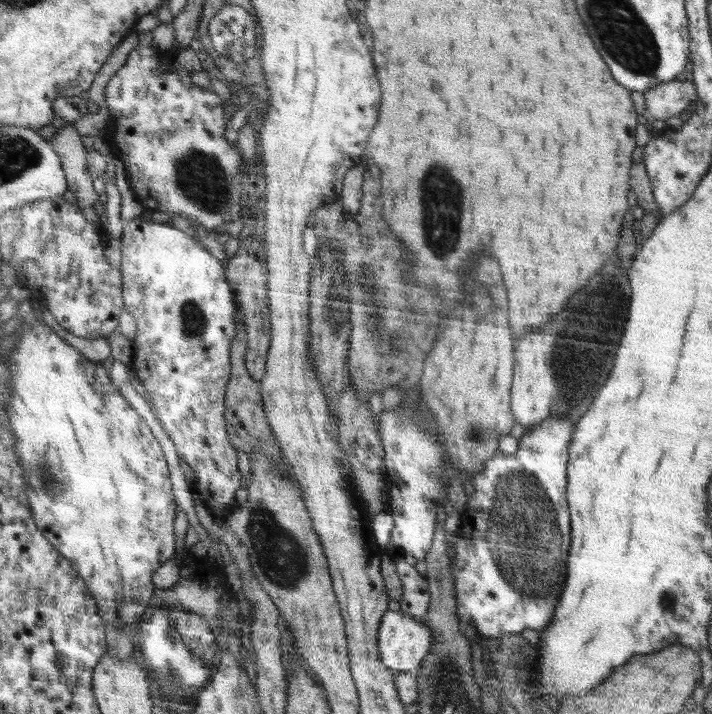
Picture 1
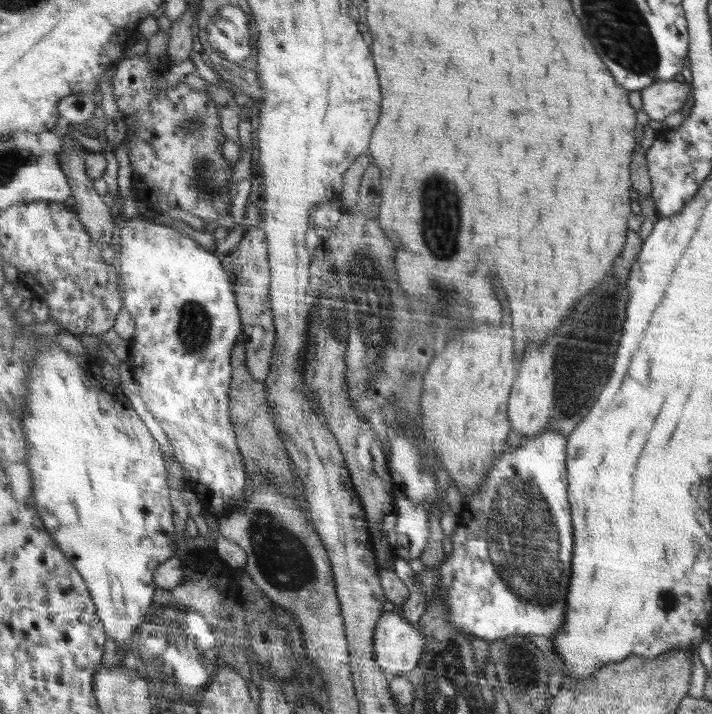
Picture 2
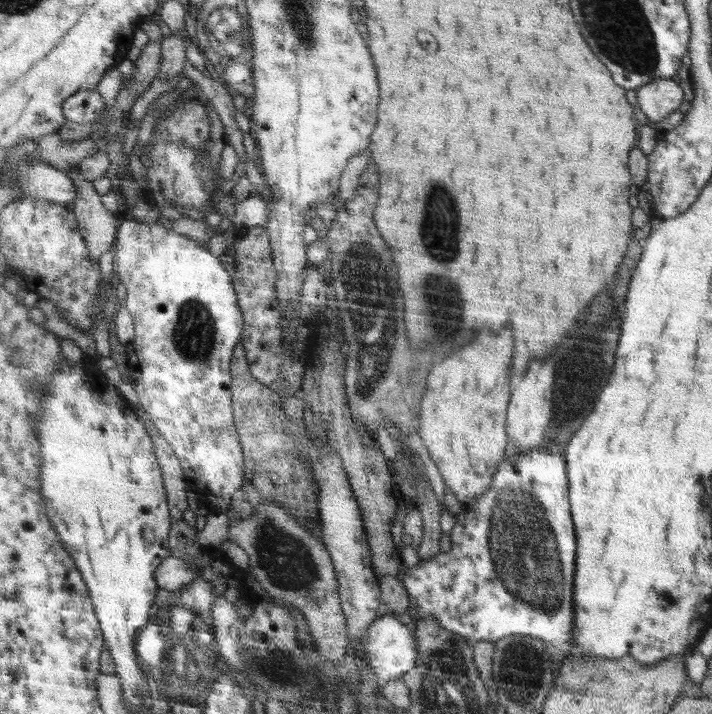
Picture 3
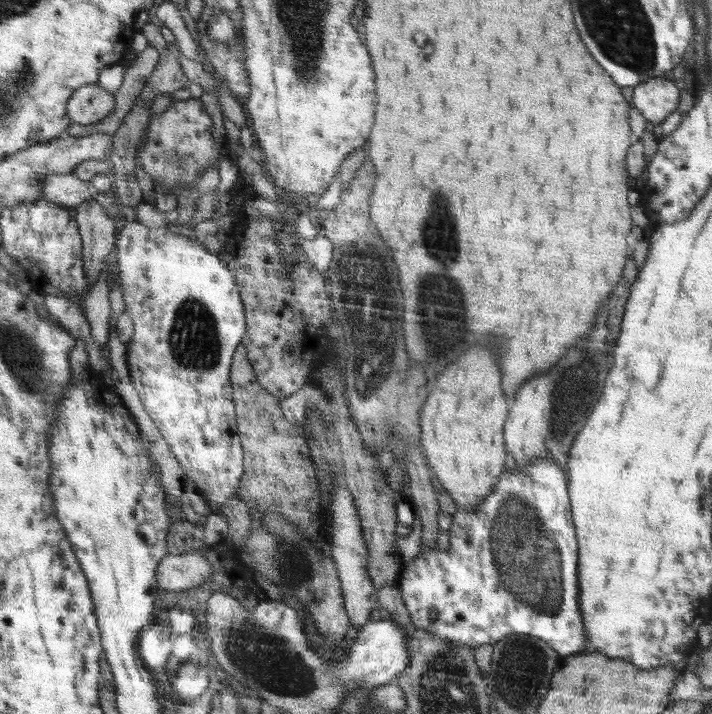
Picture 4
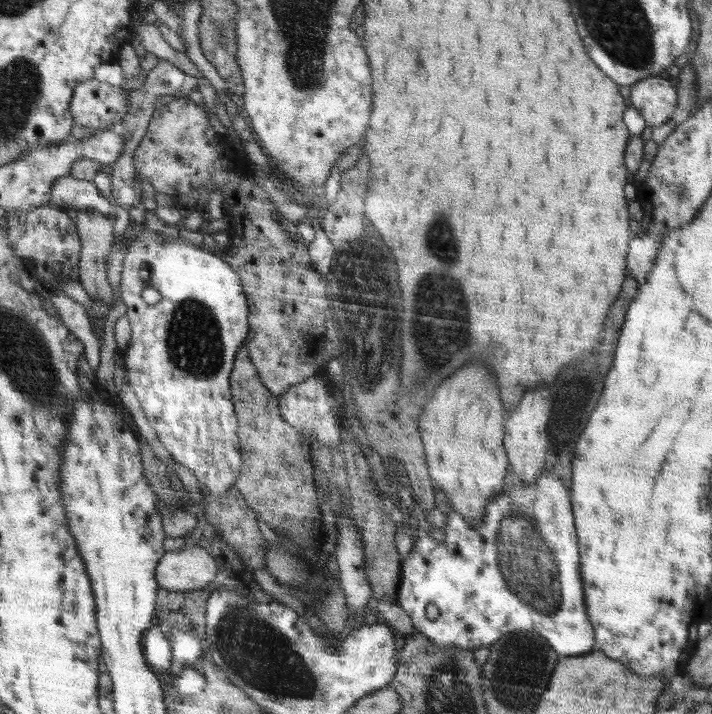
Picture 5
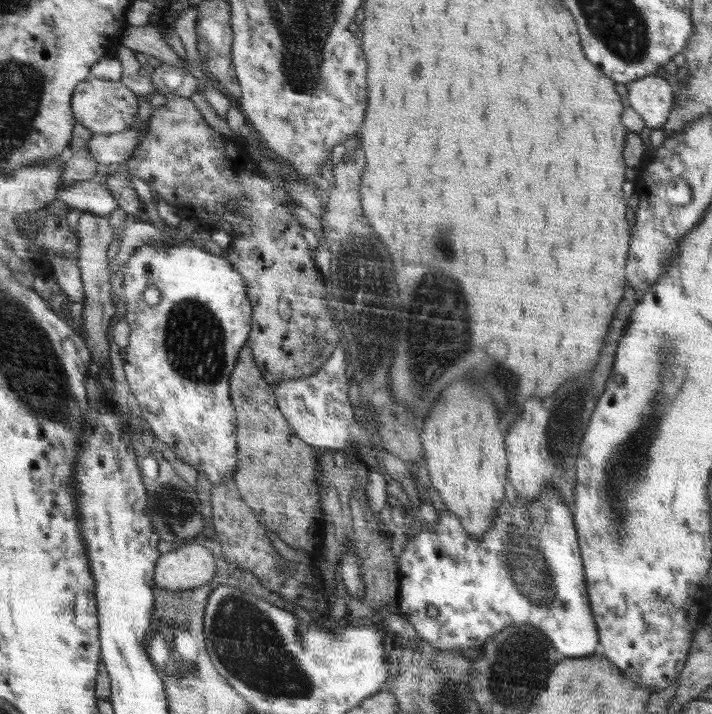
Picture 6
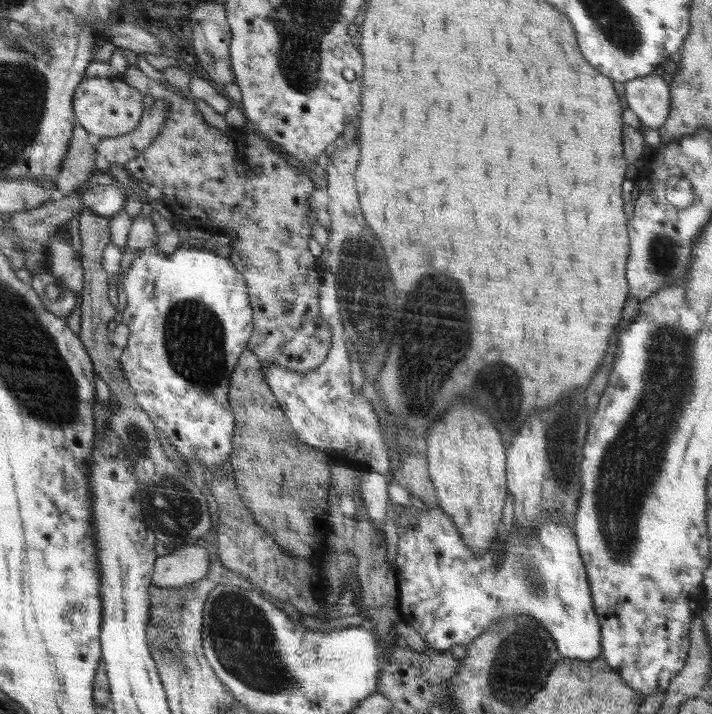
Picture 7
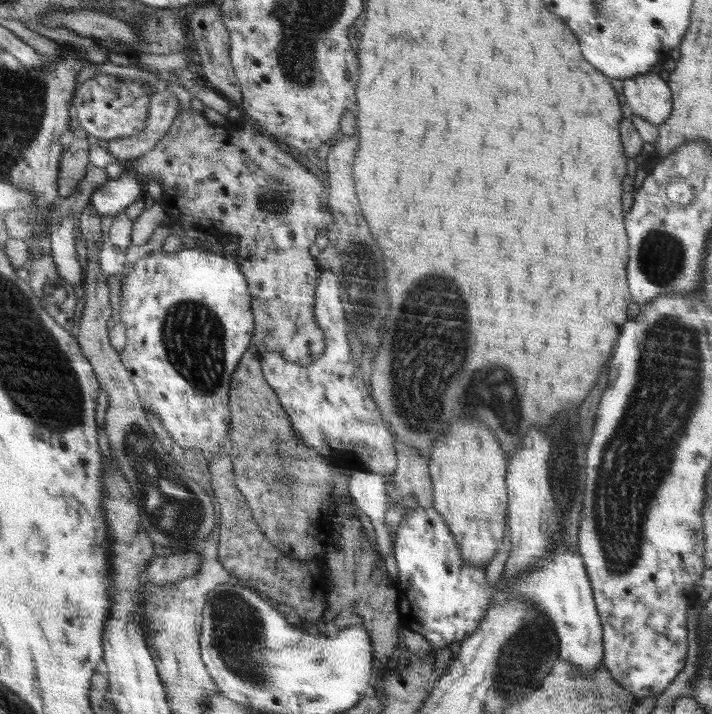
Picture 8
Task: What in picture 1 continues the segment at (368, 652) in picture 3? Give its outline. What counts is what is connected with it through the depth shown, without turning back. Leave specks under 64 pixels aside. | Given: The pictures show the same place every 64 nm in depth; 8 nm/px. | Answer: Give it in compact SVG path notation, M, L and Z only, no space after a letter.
M390 610L382 618L381 628L378 629L381 662L394 674L415 672L428 657L430 649L433 648L433 640L432 630L430 626L426 626L424 619L416 620L410 614L404 614L402 610Z

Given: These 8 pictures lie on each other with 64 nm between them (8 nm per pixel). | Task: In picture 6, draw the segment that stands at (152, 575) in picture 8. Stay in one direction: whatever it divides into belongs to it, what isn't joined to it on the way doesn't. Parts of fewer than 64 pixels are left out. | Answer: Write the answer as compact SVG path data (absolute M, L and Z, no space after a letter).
M199 542L162 553L158 560L157 584L168 590L201 587L210 582L216 570L212 552Z

